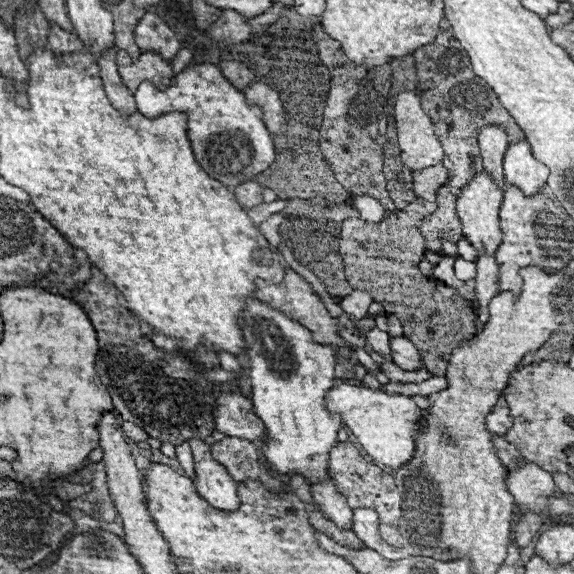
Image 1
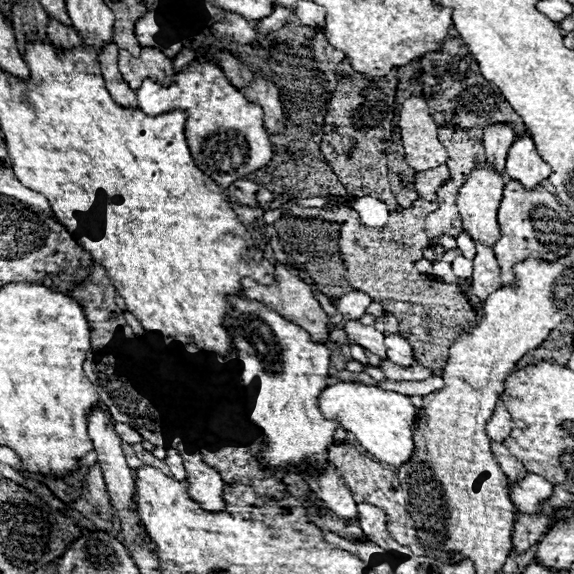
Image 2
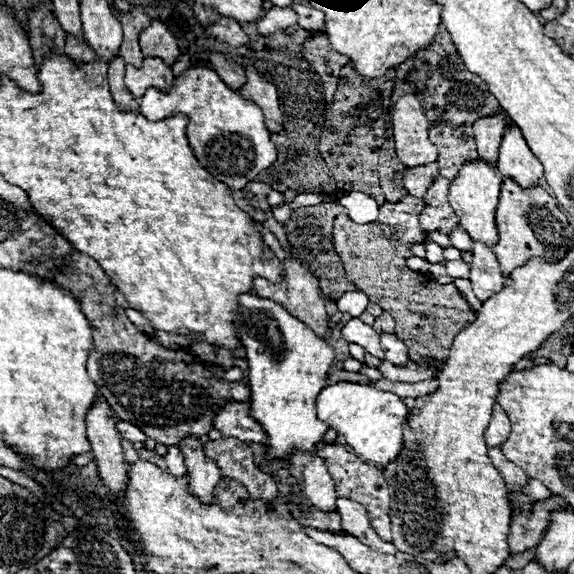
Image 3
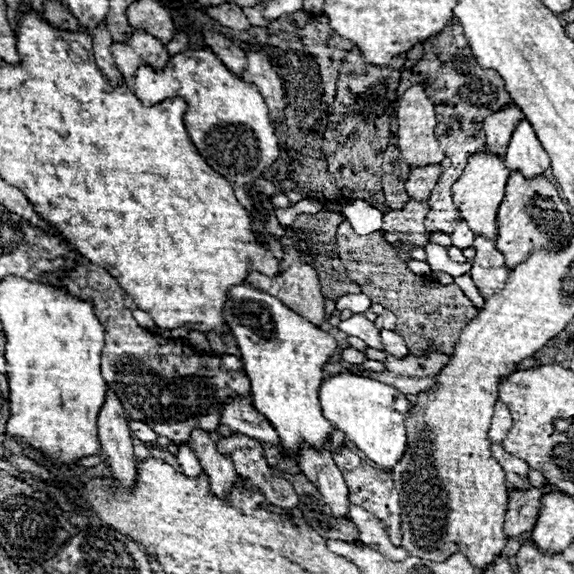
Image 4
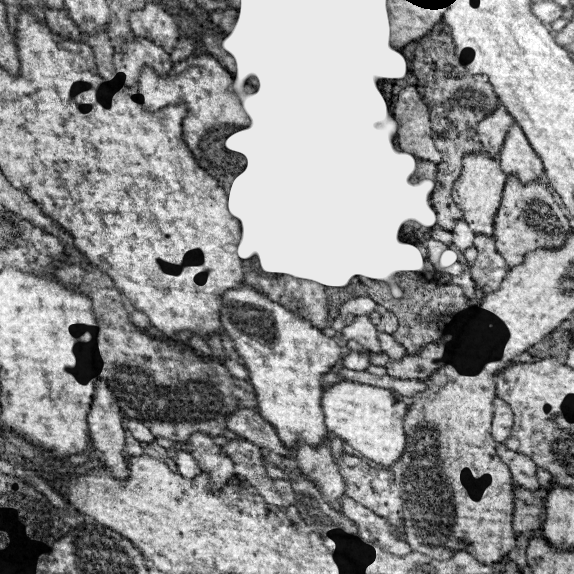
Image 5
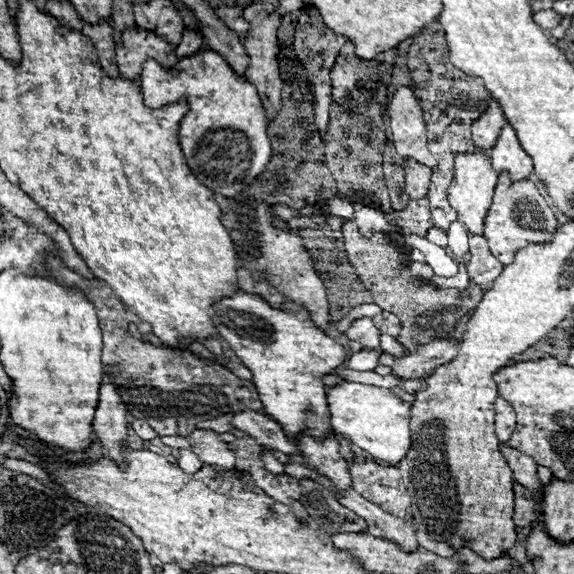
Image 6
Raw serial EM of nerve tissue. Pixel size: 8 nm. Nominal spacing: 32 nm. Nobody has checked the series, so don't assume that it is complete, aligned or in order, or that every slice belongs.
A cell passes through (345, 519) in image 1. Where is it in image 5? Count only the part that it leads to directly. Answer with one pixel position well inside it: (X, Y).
(316, 463)

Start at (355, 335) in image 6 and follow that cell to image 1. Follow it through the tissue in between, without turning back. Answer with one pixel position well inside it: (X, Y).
(377, 339)

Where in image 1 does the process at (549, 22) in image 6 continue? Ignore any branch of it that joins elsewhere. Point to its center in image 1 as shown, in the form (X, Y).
(543, 4)

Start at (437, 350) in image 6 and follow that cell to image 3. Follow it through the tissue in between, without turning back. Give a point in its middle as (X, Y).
(415, 374)

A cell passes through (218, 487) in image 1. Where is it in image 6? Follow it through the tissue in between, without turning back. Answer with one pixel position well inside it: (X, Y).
(213, 452)

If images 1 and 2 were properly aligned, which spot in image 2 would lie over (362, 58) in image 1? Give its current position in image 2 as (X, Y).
(365, 68)

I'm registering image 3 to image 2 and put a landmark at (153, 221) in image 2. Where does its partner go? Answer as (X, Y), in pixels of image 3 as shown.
(156, 219)

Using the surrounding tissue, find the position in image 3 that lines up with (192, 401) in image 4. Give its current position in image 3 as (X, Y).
(189, 407)

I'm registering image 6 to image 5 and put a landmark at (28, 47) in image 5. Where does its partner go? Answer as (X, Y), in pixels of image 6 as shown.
(31, 40)

